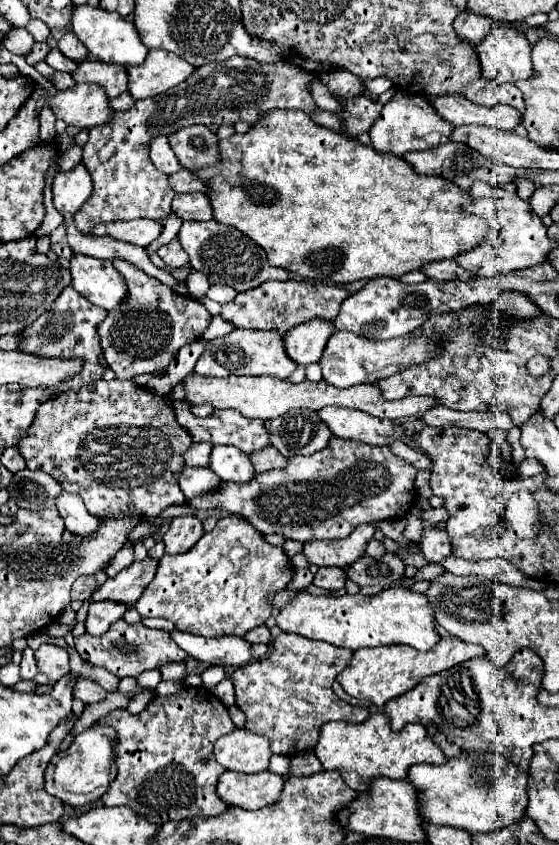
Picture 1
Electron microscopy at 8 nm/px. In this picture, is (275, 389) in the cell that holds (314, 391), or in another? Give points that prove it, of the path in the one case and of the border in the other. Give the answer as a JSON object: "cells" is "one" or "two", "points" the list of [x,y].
{"cells":"one","points":[[295,395]]}

